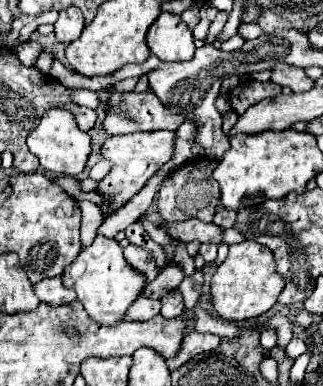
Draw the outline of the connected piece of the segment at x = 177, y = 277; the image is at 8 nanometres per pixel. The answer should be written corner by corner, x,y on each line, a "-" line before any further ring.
174,263
163,268
158,276
144,289
144,295
153,300
161,300
167,293
177,289
184,279
183,270

